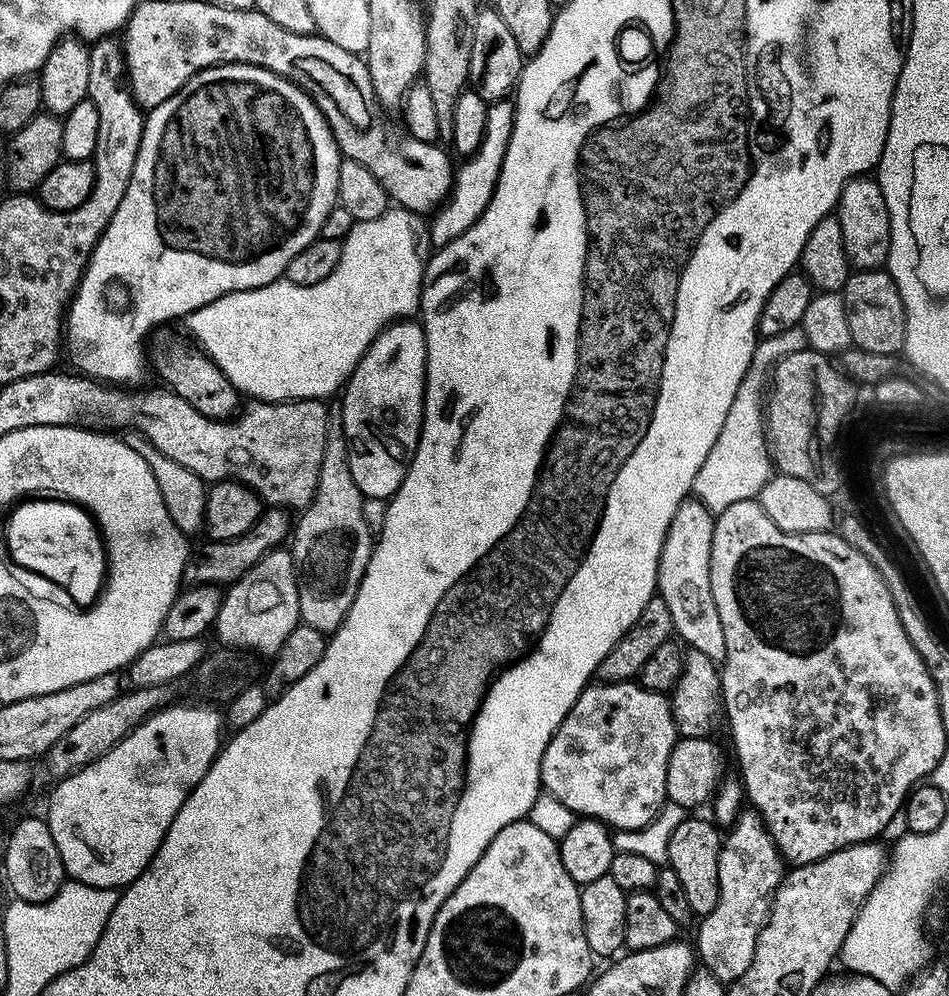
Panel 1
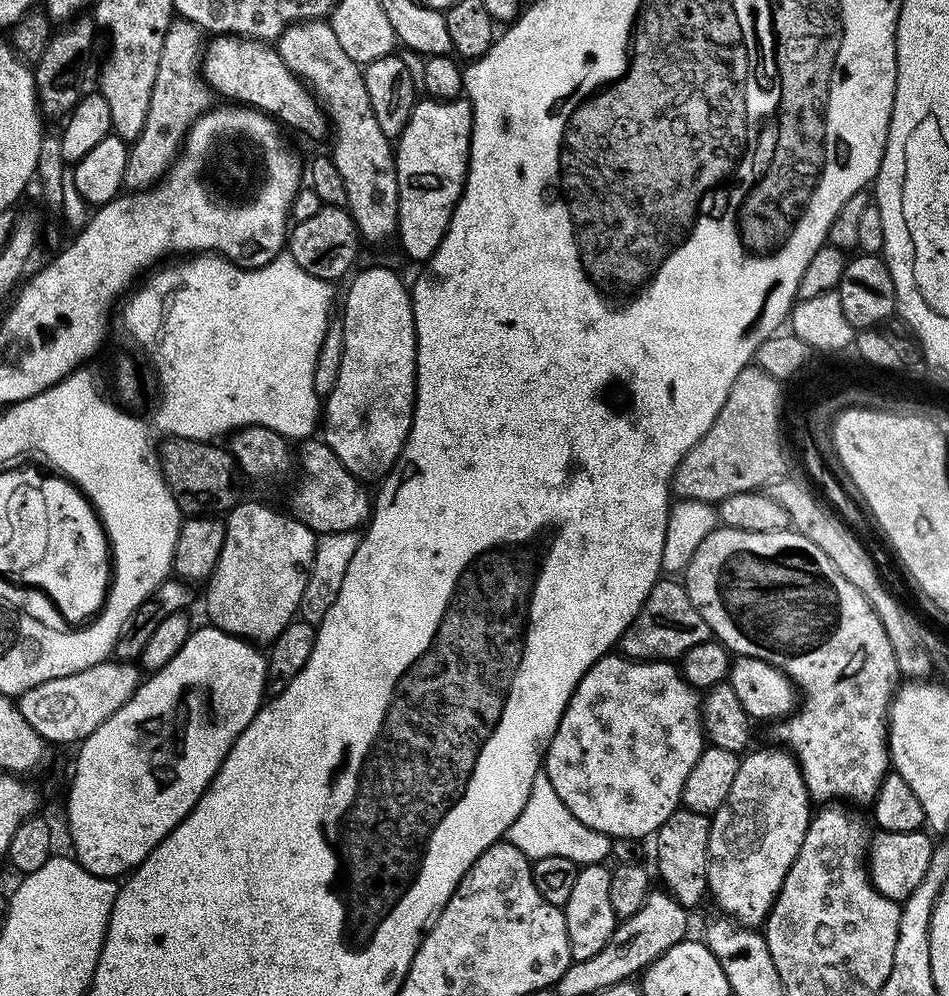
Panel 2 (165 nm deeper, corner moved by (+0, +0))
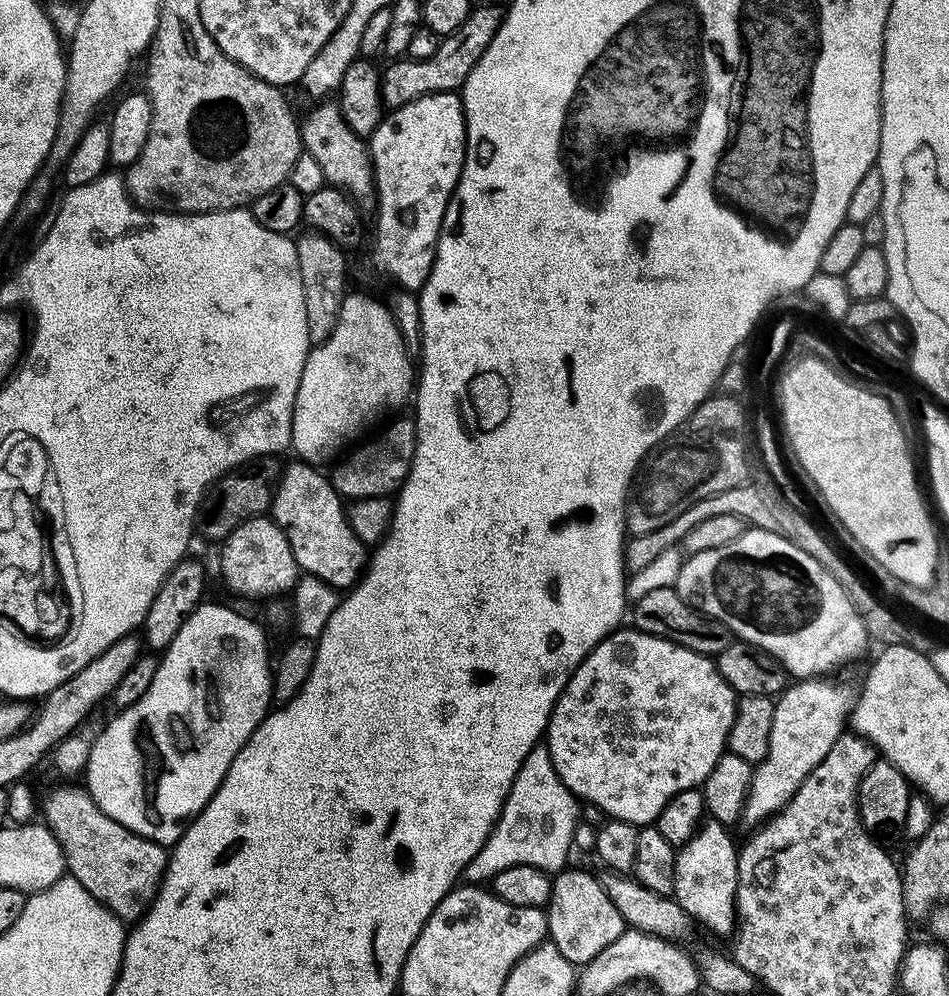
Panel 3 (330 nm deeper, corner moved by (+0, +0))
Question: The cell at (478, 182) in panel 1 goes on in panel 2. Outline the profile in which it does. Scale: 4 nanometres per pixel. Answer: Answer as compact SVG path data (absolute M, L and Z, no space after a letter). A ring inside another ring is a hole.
M417 99L402 134L395 141L398 178L398 241L412 260L426 262L448 229L468 177L468 143L472 141L472 106L467 99Z

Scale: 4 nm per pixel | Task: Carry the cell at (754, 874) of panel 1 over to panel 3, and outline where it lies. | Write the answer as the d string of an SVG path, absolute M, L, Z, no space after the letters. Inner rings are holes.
M804 678L799 682L787 685L775 701L774 726L770 726L770 750L768 756L761 764L752 769L752 781L749 784L748 797L744 803L743 823L751 826L759 826L766 820L771 820L777 812L781 812L794 798L798 786L812 773L814 766L830 754L832 747L838 742L838 738L846 731L846 721L851 717L852 710L858 699L858 688L847 684L844 680L832 680L836 678Z

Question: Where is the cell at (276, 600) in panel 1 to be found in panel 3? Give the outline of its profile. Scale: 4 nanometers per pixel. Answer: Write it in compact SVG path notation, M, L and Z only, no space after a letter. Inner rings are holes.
M267 515L255 516L244 523L240 523L228 537L223 539L222 552L220 554L220 572L227 586L236 594L248 598L276 598L278 594L289 593L296 585L300 571L294 562L293 551L282 530Z

